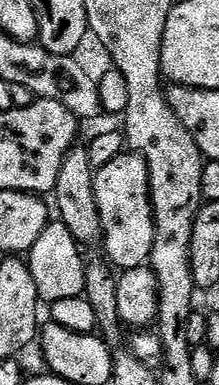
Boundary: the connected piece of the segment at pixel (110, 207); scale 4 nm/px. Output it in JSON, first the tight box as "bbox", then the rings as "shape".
{"bbox":[95,153,155,272],"shape":[[[124,153],[113,157],[109,165],[95,171],[95,196],[97,209],[101,213],[106,258],[112,268],[120,272],[142,267],[150,260],[155,240],[155,214],[151,208],[151,186],[149,169],[143,156],[138,153]]]}

